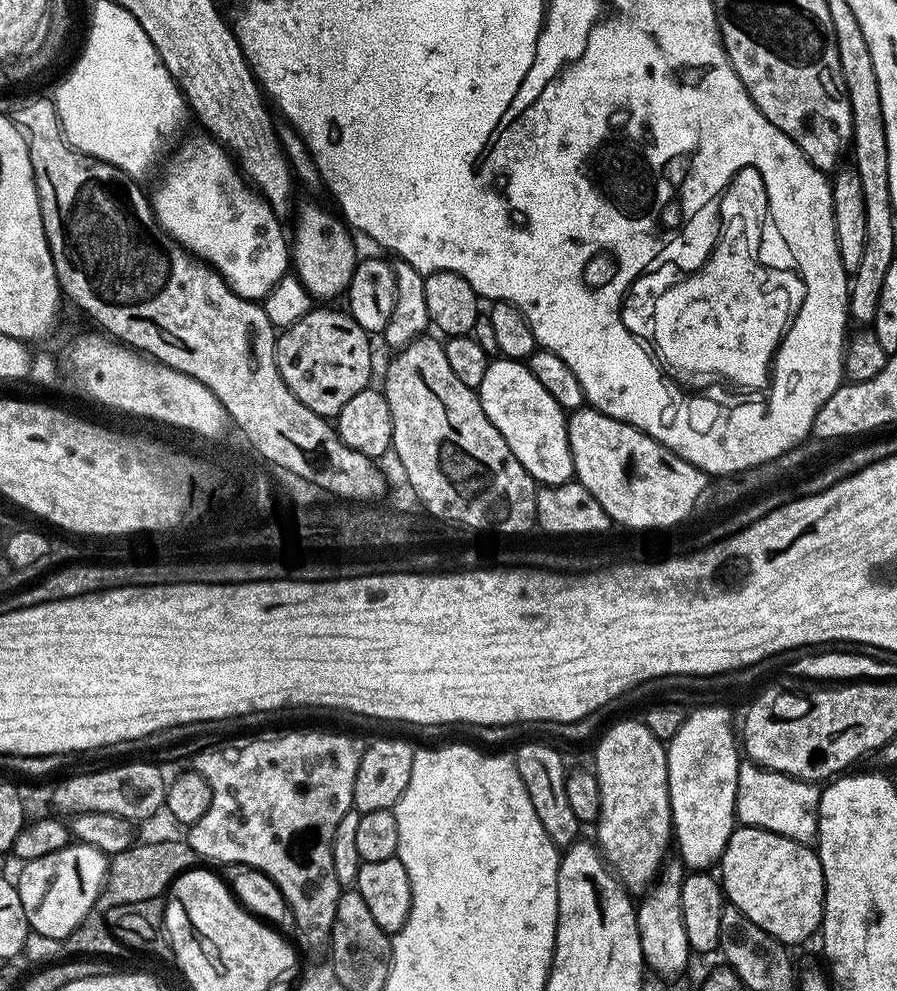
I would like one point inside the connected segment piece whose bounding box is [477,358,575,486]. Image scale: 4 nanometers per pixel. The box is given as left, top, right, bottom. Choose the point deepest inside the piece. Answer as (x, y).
(535, 428)

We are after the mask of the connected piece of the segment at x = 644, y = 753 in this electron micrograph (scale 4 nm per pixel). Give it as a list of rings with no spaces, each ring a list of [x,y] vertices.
[[[643,719],[620,720],[597,742],[594,771],[602,794],[595,843],[629,893],[643,894],[660,875],[674,840],[665,741],[654,738]]]

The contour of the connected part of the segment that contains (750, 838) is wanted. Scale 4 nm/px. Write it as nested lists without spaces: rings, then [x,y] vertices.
[[[737,827],[720,859],[718,876],[727,903],[782,944],[800,944],[819,933],[820,924],[824,921],[824,875],[819,855],[809,845],[799,844],[797,840],[791,840],[782,834],[767,832],[764,828]]]

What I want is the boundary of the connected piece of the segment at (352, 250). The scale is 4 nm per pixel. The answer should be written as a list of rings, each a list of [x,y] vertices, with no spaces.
[[[308,202],[295,209],[296,225],[290,228],[290,264],[294,269],[294,275],[298,281],[299,287],[304,288],[312,296],[317,296],[317,301],[332,302],[335,296],[343,297],[350,286],[350,278],[354,274],[358,263],[356,256],[356,244],[352,241],[353,233],[349,225],[335,211],[327,212],[320,205],[320,202]]]

